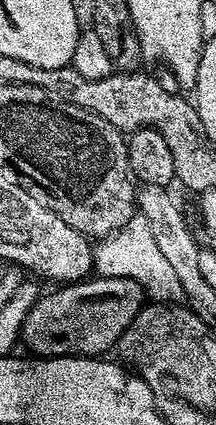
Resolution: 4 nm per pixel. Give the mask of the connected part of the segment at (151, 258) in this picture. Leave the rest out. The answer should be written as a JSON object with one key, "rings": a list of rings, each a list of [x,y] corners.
{"rings":[[[134,213],[131,221],[120,224],[114,235],[109,235],[101,244],[93,247],[92,270],[98,276],[107,278],[131,278],[144,288],[144,294],[150,300],[172,304],[181,301],[185,295],[182,276],[176,275],[170,262],[163,257],[158,242],[155,241],[147,217]]]}

